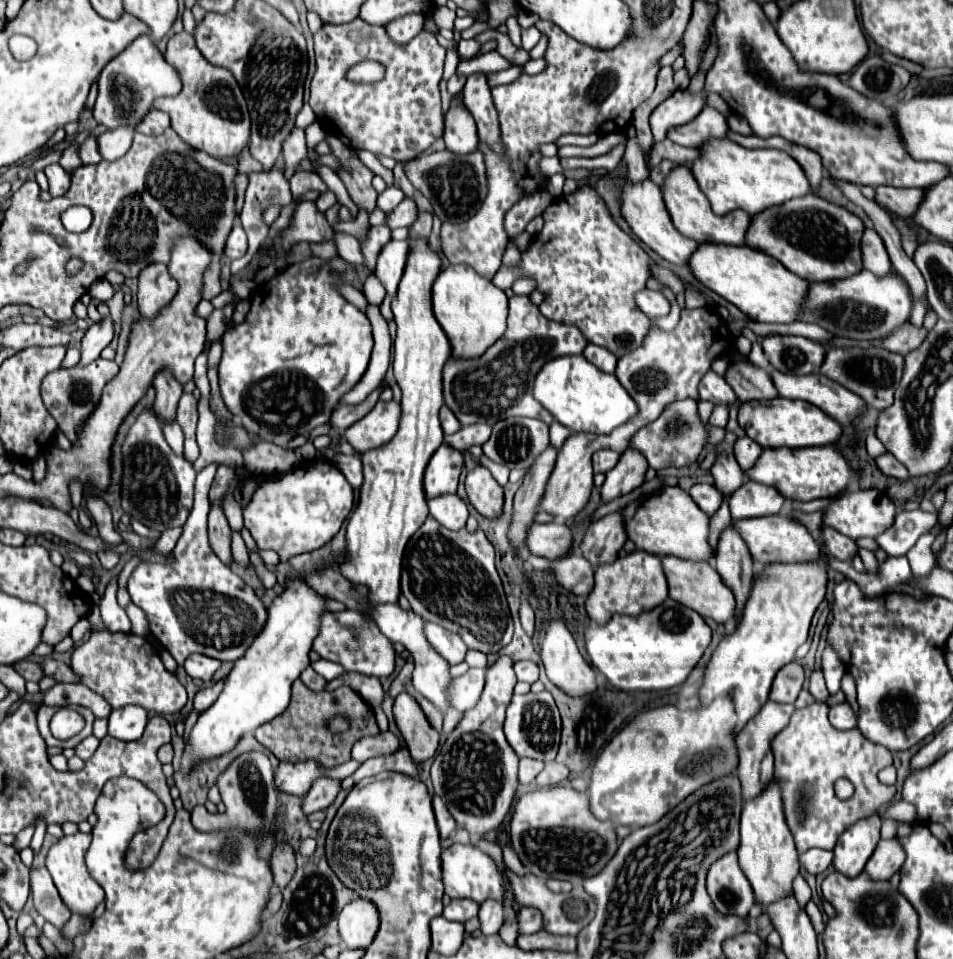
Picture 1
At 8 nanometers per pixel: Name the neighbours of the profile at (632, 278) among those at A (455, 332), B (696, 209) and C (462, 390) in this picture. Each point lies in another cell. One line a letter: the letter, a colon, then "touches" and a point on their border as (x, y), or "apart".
A: touches (497, 286)
B: apart
C: touches (563, 323)

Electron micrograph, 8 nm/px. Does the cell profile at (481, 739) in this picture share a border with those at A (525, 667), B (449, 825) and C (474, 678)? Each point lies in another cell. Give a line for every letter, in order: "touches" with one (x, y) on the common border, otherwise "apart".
A: touches (514, 672)
B: touches (447, 808)
C: touches (480, 693)

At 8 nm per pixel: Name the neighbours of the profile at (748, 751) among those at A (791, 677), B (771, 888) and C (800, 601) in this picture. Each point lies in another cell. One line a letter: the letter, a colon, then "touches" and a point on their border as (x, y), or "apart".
A: touches (780, 702)
B: touches (759, 790)
C: touches (751, 718)

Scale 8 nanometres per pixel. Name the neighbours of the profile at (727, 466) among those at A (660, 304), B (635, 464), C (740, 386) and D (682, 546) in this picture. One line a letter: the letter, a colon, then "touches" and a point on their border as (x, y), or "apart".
A: apart
B: apart
C: apart
D: apart

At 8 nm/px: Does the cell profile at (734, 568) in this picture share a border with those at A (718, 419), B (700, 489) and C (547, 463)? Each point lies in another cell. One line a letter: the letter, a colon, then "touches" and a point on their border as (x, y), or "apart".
A: apart
B: apart
C: apart

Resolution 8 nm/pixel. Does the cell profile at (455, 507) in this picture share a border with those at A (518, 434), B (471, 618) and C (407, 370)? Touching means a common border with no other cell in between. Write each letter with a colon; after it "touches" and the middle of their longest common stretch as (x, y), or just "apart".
A: apart
B: touches (444, 526)
C: touches (427, 506)

